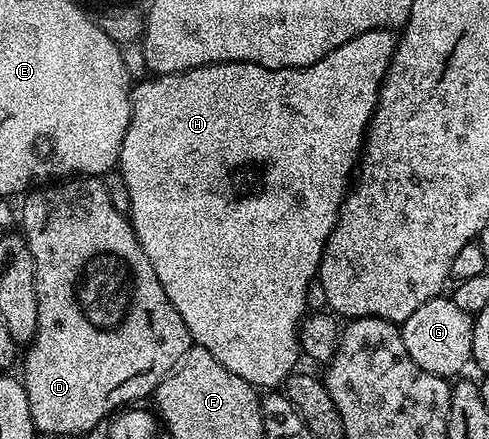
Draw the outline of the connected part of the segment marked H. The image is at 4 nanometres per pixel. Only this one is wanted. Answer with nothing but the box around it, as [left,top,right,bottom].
[118,29,397,387]

